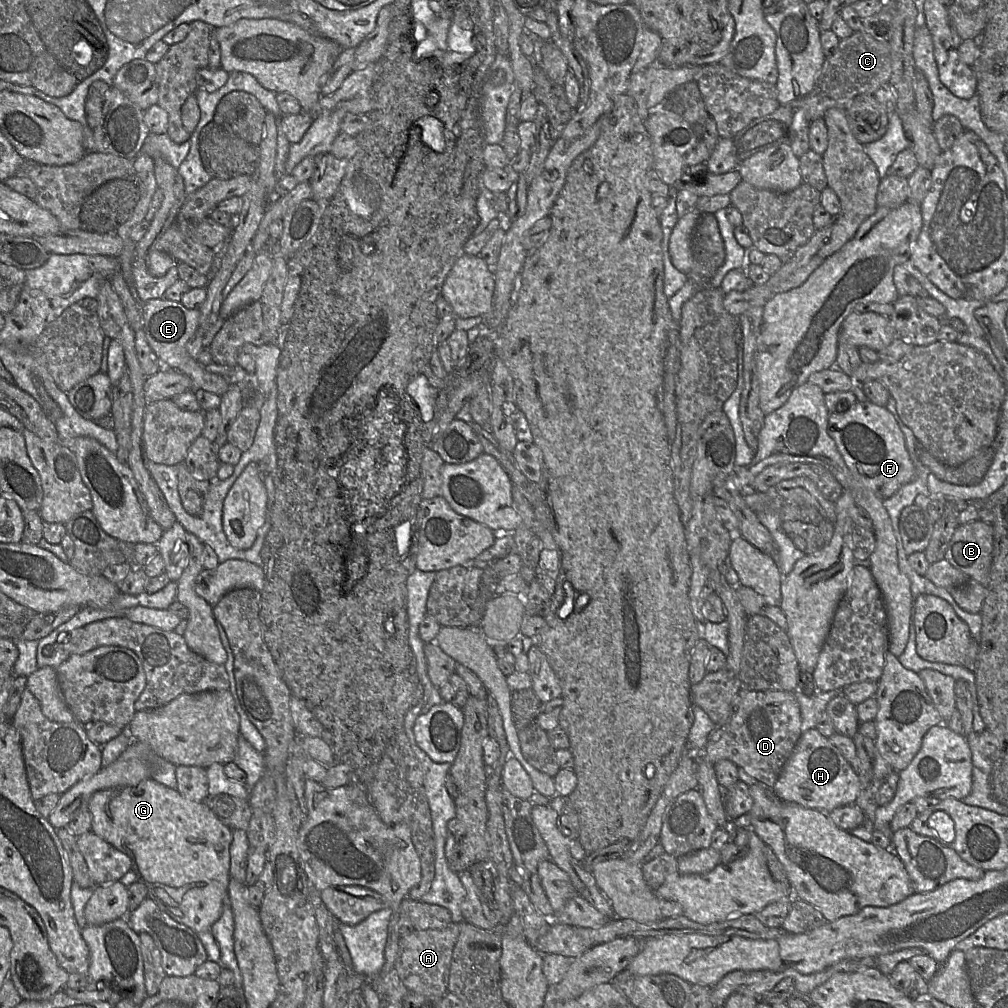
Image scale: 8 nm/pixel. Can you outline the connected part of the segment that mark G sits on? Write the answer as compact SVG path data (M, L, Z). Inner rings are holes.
M151 778L143 780L134 787L118 787L95 792L88 803L88 811L92 816L91 832L126 854L132 862L132 870L138 882L147 888L148 897L158 907L166 912L173 920L184 924L196 933L210 931L211 926L220 918L223 912L225 898L228 896L230 876L230 845L233 840L233 831L224 825L205 802L194 802L183 797L177 789L168 788Z

